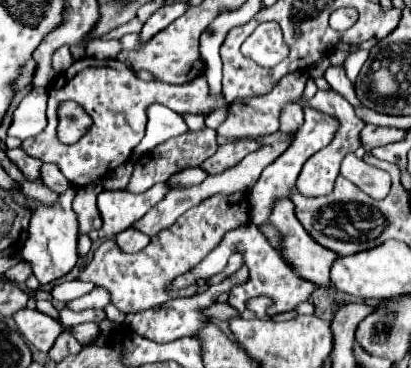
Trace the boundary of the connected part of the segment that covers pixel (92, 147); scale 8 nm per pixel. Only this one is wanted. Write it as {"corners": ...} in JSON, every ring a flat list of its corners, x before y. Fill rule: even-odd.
{"corners":[[81,58,81,60,75,60,67,72,59,74,55,84,51,84,46,109,47,126,41,134,23,140,21,148,25,150,25,154,33,158,57,164,59,170,65,174,65,178,73,186,85,188,93,182,101,182,105,176,109,176,111,170,115,170,117,166,125,164,131,158,133,148,141,142,145,132,145,124,147,124,145,110,149,104,155,104,155,102,167,108,173,108,179,114,193,112,203,116,207,116,209,112,225,104,223,96,219,98,209,96,205,78,195,78,181,86,163,84,163,82,143,82,135,76,135,72,131,72,125,64,119,64,115,58,111,60],[65,100,79,102,79,106,91,116,93,124,79,138,79,142,73,145,55,145,57,110,61,102]]}

